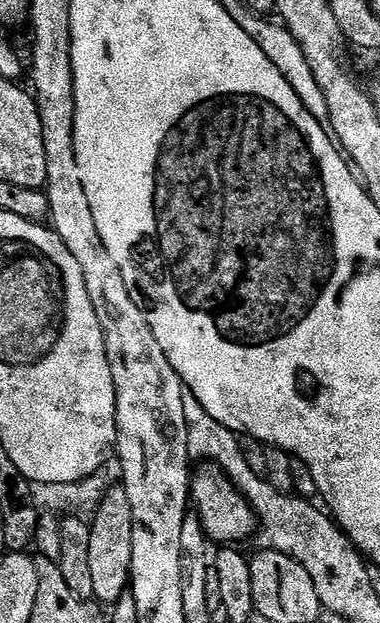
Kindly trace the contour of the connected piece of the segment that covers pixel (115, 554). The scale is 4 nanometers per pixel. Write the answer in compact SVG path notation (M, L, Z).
M121 486L108 487L89 523L89 571L93 578L93 597L100 605L113 606L125 595L131 582L133 510L126 490Z

